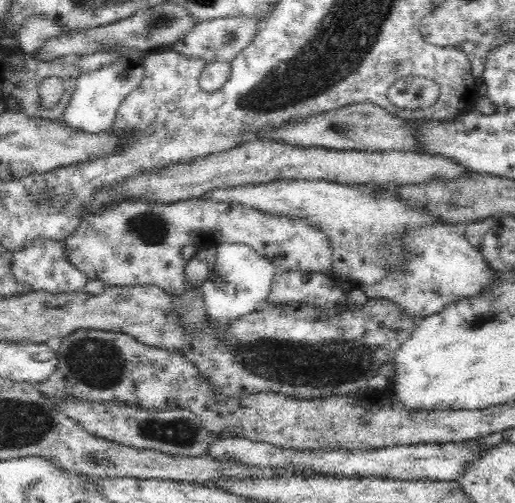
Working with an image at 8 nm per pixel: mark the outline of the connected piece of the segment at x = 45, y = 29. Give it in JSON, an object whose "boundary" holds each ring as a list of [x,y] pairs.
{"boundary":[[[31,18],[28,22],[24,22],[24,27],[16,33],[16,38],[19,48],[30,54],[52,36],[66,30],[70,30],[69,27],[50,22],[46,18]]]}

